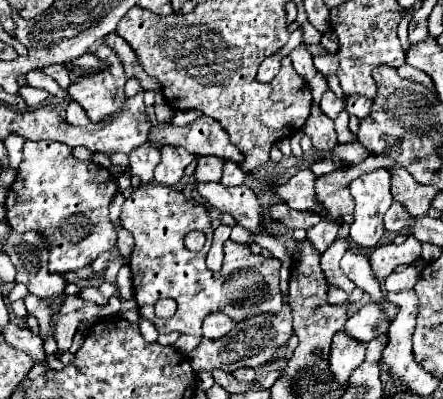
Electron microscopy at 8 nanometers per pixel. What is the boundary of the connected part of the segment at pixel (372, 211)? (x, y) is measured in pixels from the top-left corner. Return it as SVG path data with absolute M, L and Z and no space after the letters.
M375 170L349 184L349 192L355 198L355 222L349 238L355 248L375 248L383 236L383 214L393 204L389 180L389 172Z

